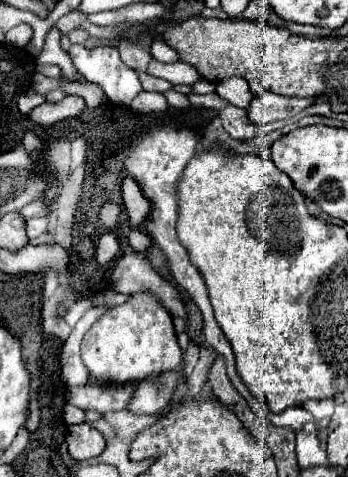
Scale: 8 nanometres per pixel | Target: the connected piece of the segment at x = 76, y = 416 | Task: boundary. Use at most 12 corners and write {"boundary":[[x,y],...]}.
{"boundary":[[68,404],[64,408],[66,424],[84,422],[84,412]]}

